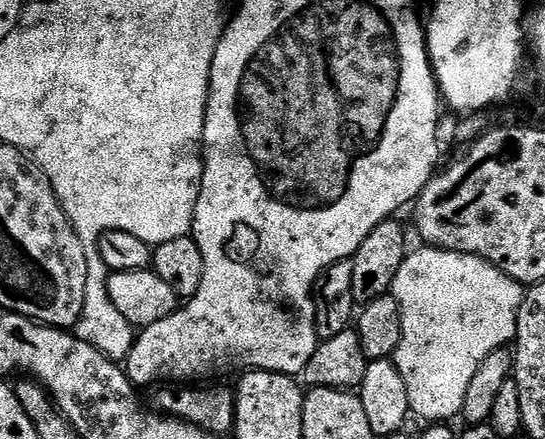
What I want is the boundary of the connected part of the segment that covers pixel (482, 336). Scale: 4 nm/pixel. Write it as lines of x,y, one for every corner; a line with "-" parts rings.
421,248
415,253
407,252
400,271
396,271
392,295
400,307
402,334
392,360
404,377
411,414
415,418
423,417
426,423
446,423
451,420
449,417
457,418
461,414
468,383
472,383
482,360
514,341
524,289
507,273
476,255

